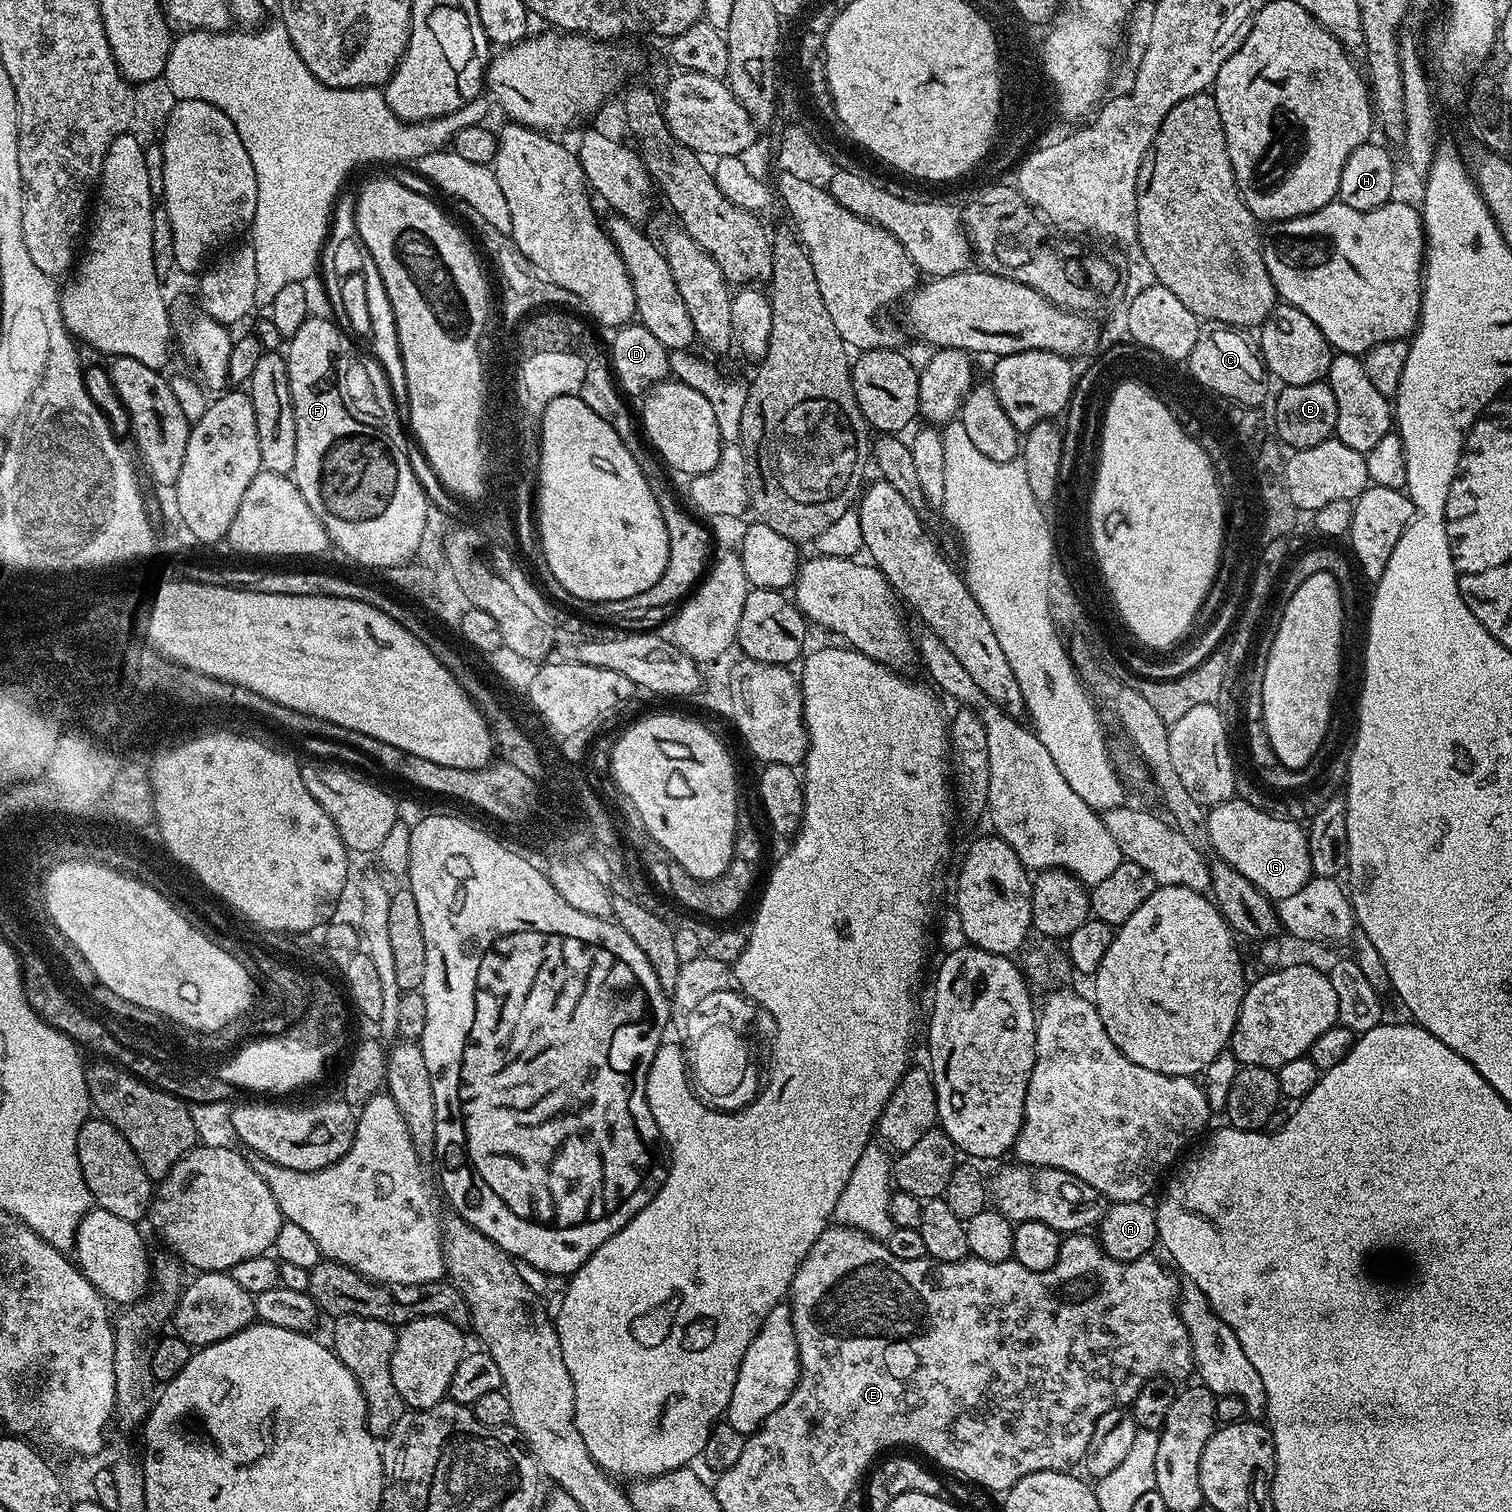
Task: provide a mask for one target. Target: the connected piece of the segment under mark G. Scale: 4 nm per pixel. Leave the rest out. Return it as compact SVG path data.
M1239 798L1215 805L1208 812L1208 837L1212 843L1211 851L1219 859L1234 866L1234 870L1238 870L1242 878L1248 878L1262 895L1279 902L1302 890L1314 876L1308 834L1287 815L1271 816L1260 807L1259 803L1251 804Z

